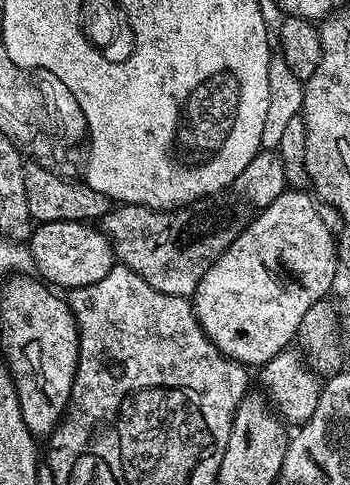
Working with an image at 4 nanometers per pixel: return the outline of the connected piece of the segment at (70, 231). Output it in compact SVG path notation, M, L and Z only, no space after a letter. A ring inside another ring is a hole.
M40 222L31 231L29 249L42 281L63 292L97 284L117 265L111 242L102 229L85 222Z

